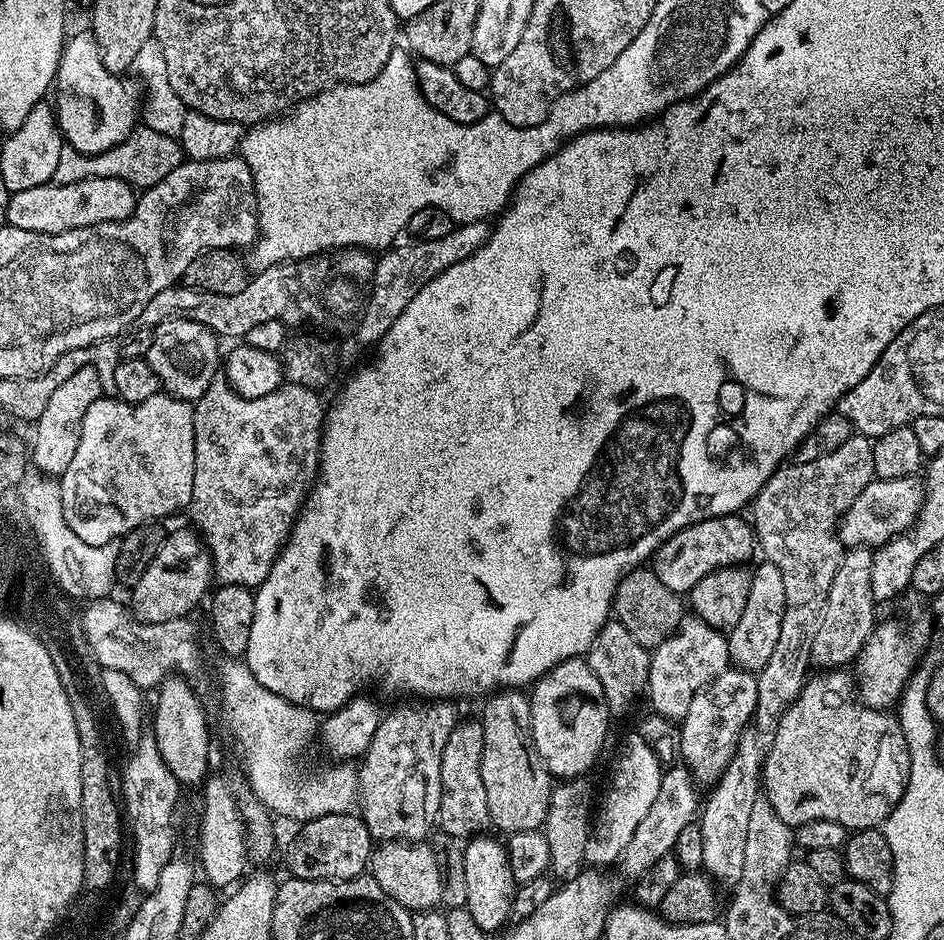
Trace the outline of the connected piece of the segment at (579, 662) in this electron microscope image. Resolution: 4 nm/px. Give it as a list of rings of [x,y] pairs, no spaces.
[[[587,659],[563,660],[531,685],[530,699],[532,737],[545,768],[561,781],[587,777],[604,748],[610,719],[598,674],[590,670]]]

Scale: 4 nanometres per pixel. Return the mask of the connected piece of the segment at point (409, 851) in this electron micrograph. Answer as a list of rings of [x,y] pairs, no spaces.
[[[386,840],[377,843],[372,849],[370,875],[386,890],[394,902],[398,902],[409,912],[427,912],[435,909],[442,898],[444,877],[435,852],[424,842],[411,840]]]

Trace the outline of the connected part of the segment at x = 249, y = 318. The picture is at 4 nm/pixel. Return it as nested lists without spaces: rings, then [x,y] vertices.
[[[345,248],[261,268],[249,279],[245,288],[229,296],[173,286],[162,290],[162,294],[154,294],[154,298],[139,309],[138,320],[140,316],[141,325],[155,326],[177,316],[204,324],[220,338],[243,338],[246,330],[275,320],[280,320],[292,330],[303,324],[340,324],[343,320],[351,321],[357,315],[362,297],[372,283],[376,262],[377,257],[371,251]]]

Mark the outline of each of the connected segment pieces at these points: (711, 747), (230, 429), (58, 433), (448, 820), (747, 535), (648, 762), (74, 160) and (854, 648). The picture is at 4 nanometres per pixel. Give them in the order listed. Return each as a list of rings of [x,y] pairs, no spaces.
[[[735,666],[718,674],[718,678],[708,683],[694,702],[690,702],[690,710],[686,710],[686,718],[679,725],[680,754],[683,767],[692,773],[697,785],[711,786],[719,780],[734,754],[741,732],[749,727],[756,715],[757,702],[756,676]]]
[[[217,378],[212,381],[212,384],[206,390],[206,394],[202,394],[202,398],[195,401],[192,413],[194,414],[194,490],[192,491],[192,503],[190,505],[190,513],[192,512],[192,521],[190,521],[191,527],[195,529],[201,540],[204,542],[205,548],[208,550],[208,559],[212,562],[212,575],[215,577],[220,584],[237,584],[243,588],[251,588],[253,590],[259,588],[260,583],[266,578],[266,574],[270,572],[270,566],[276,561],[276,556],[280,553],[281,548],[284,547],[285,539],[289,532],[292,531],[292,521],[296,519],[296,514],[300,510],[301,504],[304,502],[304,497],[306,495],[306,487],[304,488],[304,483],[307,482],[308,476],[304,473],[304,464],[308,464],[317,459],[318,453],[320,451],[320,438],[324,430],[324,417],[326,415],[325,405],[320,405],[320,395],[319,391],[307,388],[301,384],[294,384],[291,382],[285,382],[280,385],[278,390],[274,390],[270,394],[266,394],[262,398],[242,398],[237,396],[233,392],[232,387],[228,385],[228,381],[223,378]]]
[[[95,368],[78,370],[71,378],[66,378],[58,390],[54,390],[50,402],[46,402],[46,410],[34,422],[36,437],[30,440],[30,460],[33,465],[41,468],[43,475],[48,478],[59,478],[70,466],[70,458],[74,458],[74,450],[78,450],[82,418],[86,418],[86,410],[95,400],[101,399],[100,375]]]
[[[461,719],[450,738],[446,738],[446,750],[442,750],[442,798],[438,828],[461,842],[483,833],[490,824],[486,806],[486,786],[482,782],[483,749],[483,723],[479,719]]]
[[[743,515],[715,516],[709,520],[699,520],[676,532],[661,546],[651,561],[650,567],[663,584],[670,590],[687,594],[706,574],[719,568],[743,565],[752,556],[752,548],[757,547],[756,533]]]
[[[639,731],[632,733],[620,744],[620,757],[612,768],[612,781],[608,784],[608,793],[604,796],[604,833],[600,837],[589,839],[586,846],[585,861],[592,864],[617,863],[624,848],[634,836],[638,822],[646,818],[647,811],[658,798],[658,786],[662,775],[662,765],[654,750],[646,746],[646,738],[642,738]]]
[[[140,126],[116,147],[100,152],[97,156],[85,156],[83,152],[65,147],[58,158],[58,170],[54,170],[52,180],[57,184],[73,184],[90,177],[118,177],[127,179],[137,189],[143,190],[156,185],[184,162],[186,155],[180,142],[168,135]]]
[[[850,548],[840,558],[840,565],[834,574],[834,582],[830,582],[830,590],[826,594],[826,602],[822,606],[822,614],[818,622],[818,630],[814,634],[812,647],[812,664],[820,670],[840,670],[851,665],[864,648],[868,635],[878,623],[877,605],[872,599],[870,590],[870,564],[873,549]]]

